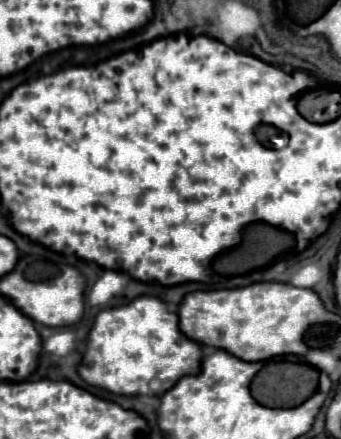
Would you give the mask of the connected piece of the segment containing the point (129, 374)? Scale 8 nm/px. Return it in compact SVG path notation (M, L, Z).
M142 295L96 315L78 373L88 385L114 395L162 395L180 377L198 373L200 351L198 343L180 333L176 313L170 313L160 299Z

